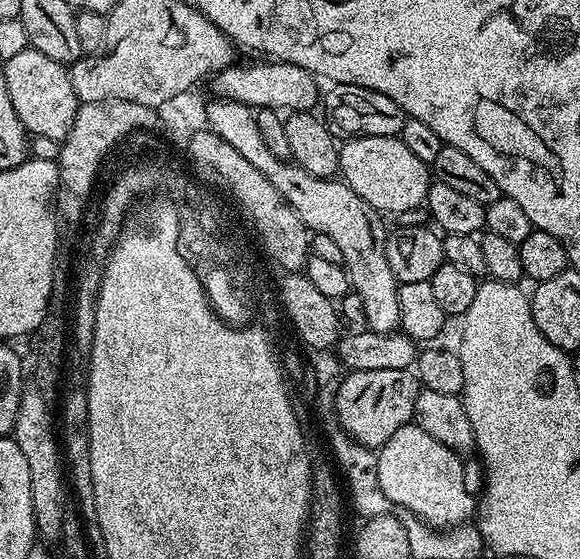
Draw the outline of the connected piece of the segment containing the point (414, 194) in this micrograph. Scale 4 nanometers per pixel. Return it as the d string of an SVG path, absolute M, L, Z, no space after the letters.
M394 135L348 138L339 149L339 175L342 182L348 183L353 193L361 197L361 201L380 213L392 211L395 217L403 211L414 212L415 207L422 208L433 182L428 164L423 163L421 157L416 157Z

